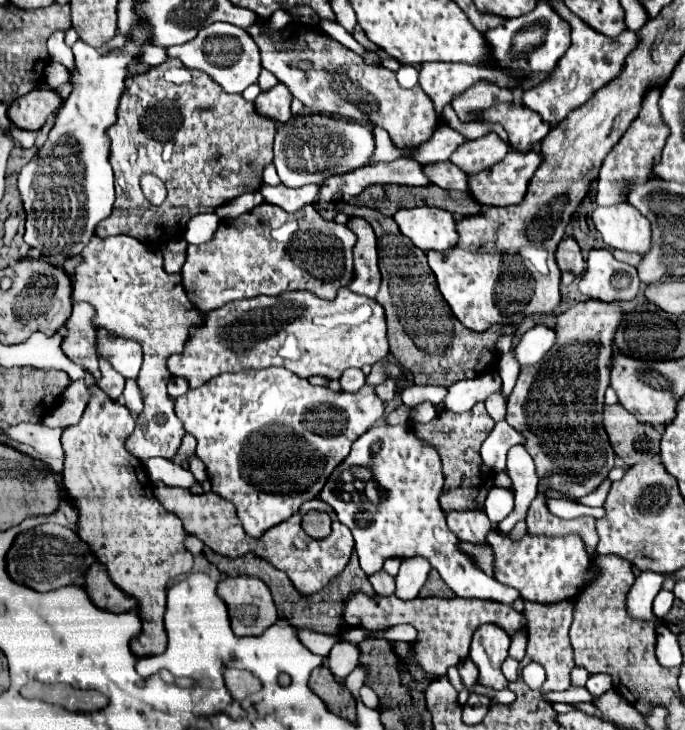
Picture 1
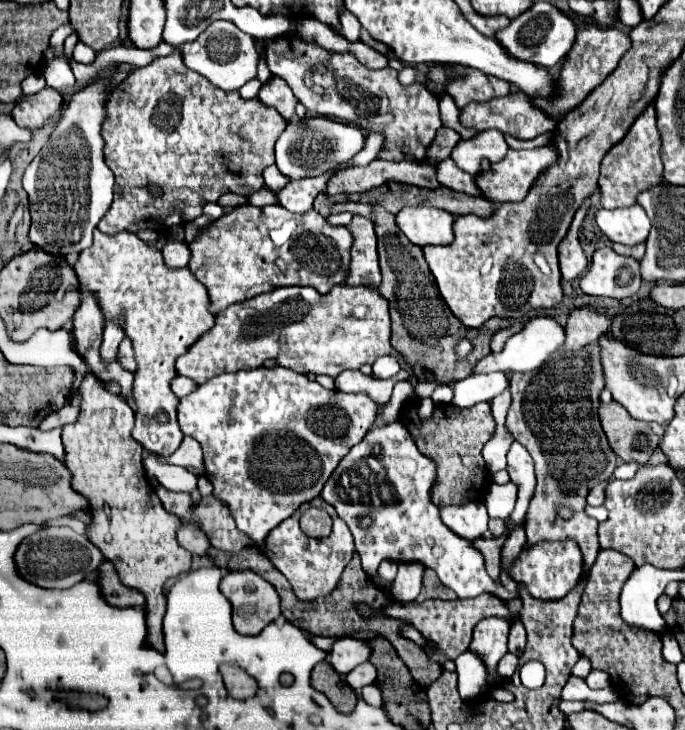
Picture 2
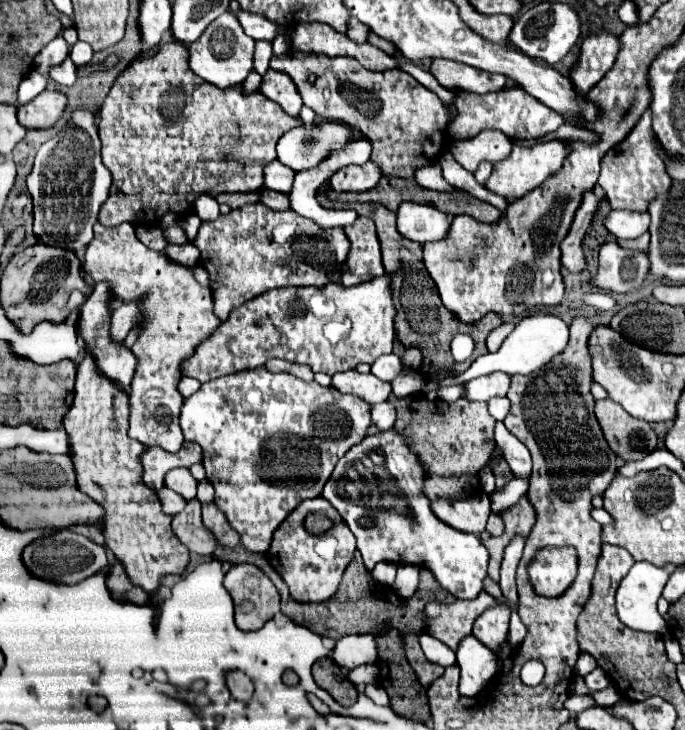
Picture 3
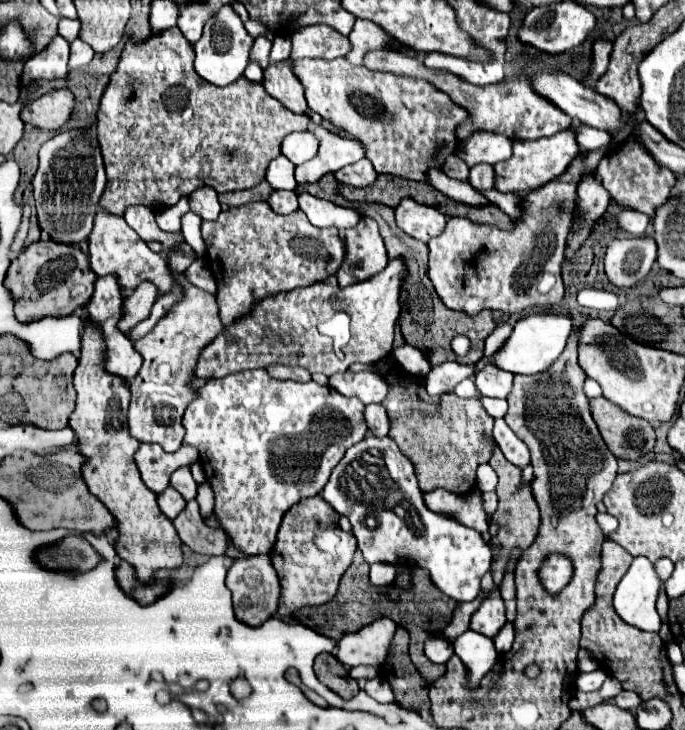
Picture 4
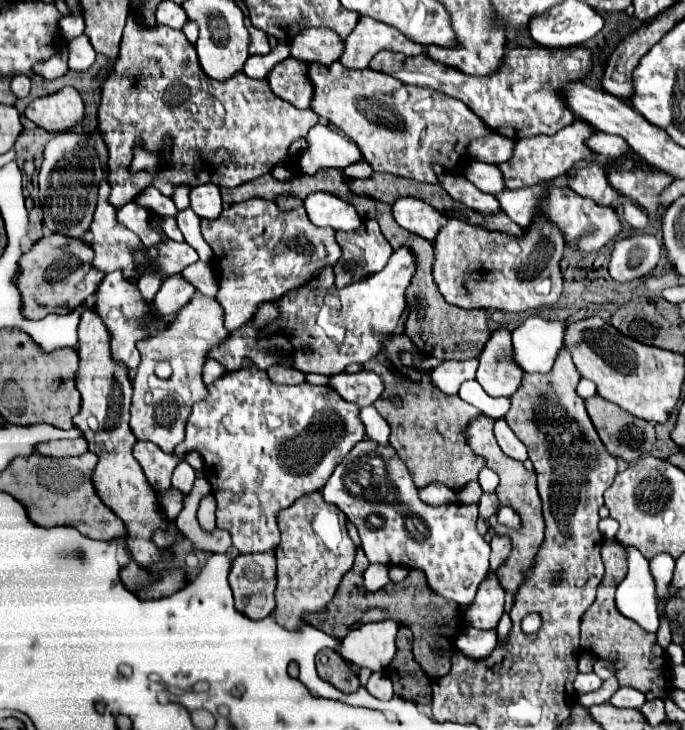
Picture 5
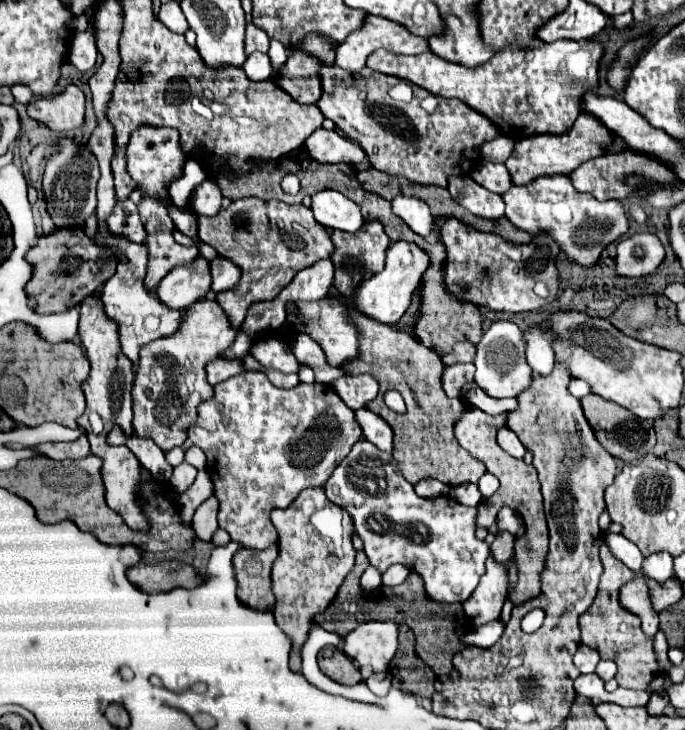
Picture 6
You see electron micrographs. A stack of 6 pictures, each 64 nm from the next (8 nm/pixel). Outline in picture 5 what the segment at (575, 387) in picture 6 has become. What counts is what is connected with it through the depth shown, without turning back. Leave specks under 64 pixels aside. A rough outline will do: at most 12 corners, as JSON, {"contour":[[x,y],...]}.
{"contour":[[582,378],[576,392],[583,399],[597,394],[595,384]]}

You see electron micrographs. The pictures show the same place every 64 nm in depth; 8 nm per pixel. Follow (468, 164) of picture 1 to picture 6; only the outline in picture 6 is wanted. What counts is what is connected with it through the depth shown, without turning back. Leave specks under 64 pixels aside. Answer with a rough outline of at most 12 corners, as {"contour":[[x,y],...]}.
{"contour":[[500,136],[482,146],[492,162],[506,162],[514,140]]}

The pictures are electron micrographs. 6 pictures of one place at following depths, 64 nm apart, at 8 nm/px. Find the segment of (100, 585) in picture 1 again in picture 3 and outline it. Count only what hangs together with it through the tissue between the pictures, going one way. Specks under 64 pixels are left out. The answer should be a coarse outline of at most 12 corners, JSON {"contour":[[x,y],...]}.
{"contour":[[122,562],[108,572],[108,588],[116,600],[148,604],[150,594],[126,576]]}

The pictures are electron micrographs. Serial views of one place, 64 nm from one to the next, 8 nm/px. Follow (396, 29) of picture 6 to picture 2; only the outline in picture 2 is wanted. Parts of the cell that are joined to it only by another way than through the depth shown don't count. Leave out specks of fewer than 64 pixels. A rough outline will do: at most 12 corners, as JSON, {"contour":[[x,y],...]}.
{"contour":[[348,10],[342,14],[342,34],[360,40],[362,24]]}

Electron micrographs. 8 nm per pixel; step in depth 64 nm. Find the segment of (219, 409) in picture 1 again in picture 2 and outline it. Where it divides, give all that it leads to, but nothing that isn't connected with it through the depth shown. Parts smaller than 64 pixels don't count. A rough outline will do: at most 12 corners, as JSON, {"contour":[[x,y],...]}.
{"contour":[[294,370],[180,400],[214,496],[260,548],[372,428]]}

